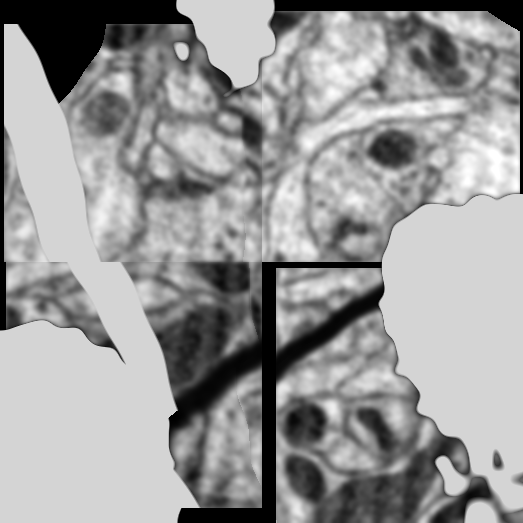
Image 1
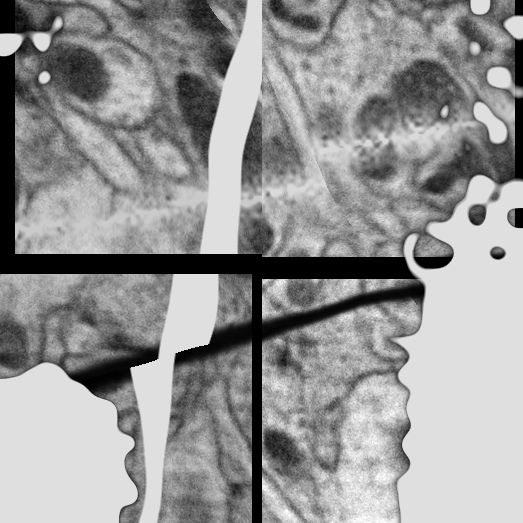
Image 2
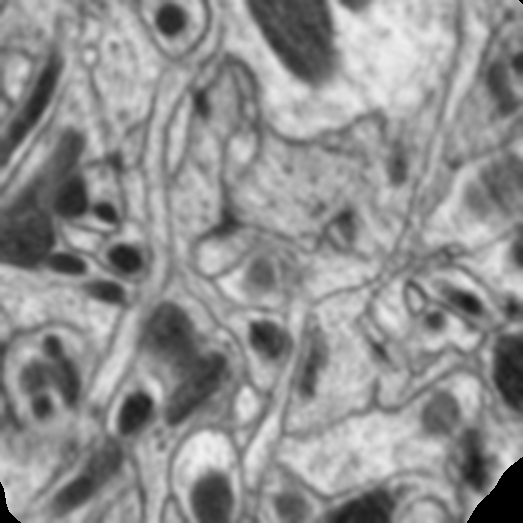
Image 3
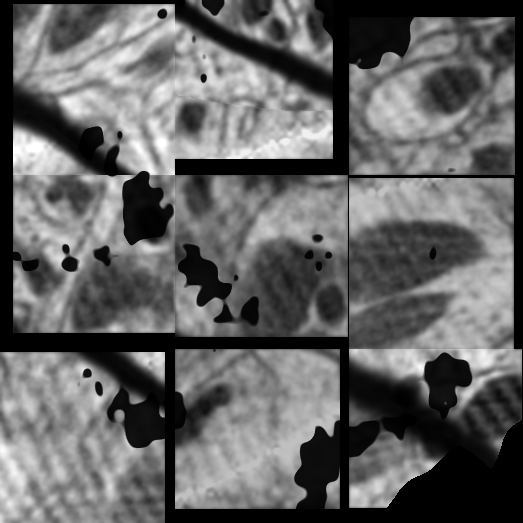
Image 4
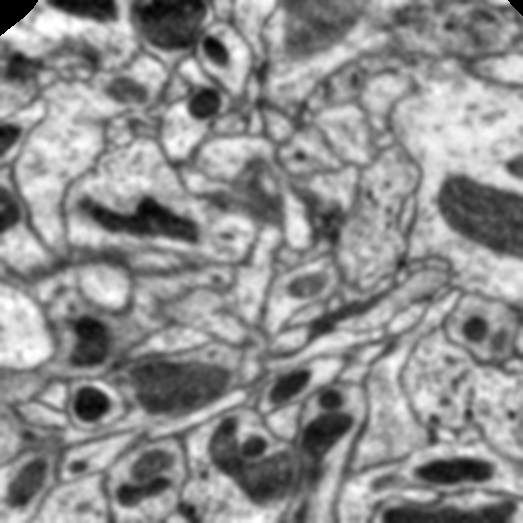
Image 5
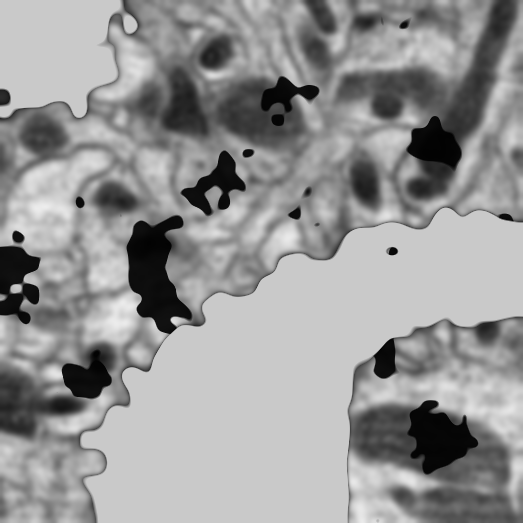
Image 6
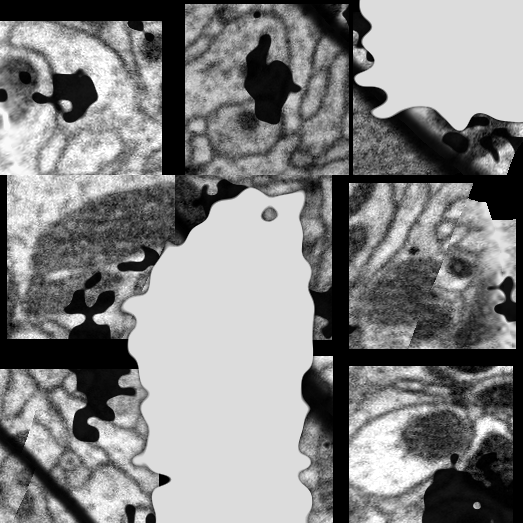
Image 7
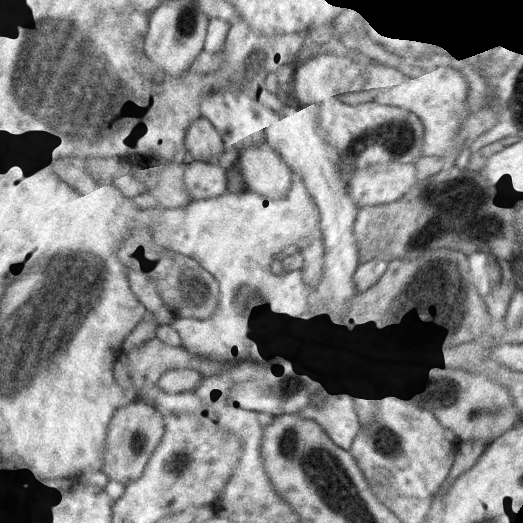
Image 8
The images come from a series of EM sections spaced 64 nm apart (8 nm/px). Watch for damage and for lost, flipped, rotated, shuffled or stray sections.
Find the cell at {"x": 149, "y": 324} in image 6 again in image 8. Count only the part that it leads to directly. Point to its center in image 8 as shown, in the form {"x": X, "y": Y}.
{"x": 263, "y": 174}

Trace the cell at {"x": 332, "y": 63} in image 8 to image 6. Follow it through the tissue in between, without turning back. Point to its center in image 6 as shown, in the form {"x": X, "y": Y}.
{"x": 57, "y": 268}

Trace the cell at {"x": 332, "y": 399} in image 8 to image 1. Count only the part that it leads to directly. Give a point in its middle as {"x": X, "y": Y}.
{"x": 351, "y": 456}

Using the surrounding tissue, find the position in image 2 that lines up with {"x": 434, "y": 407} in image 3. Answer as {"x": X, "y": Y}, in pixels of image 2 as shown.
{"x": 20, "y": 346}

